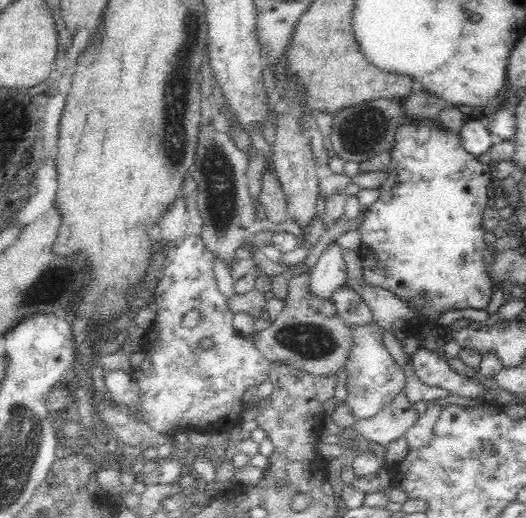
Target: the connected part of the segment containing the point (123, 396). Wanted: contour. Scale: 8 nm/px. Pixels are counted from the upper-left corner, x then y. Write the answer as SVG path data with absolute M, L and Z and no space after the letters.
M122 368L120 370L105 370L103 384L113 401L128 405L136 413L136 417L141 418L135 408L139 399L139 388L131 371L122 370Z

